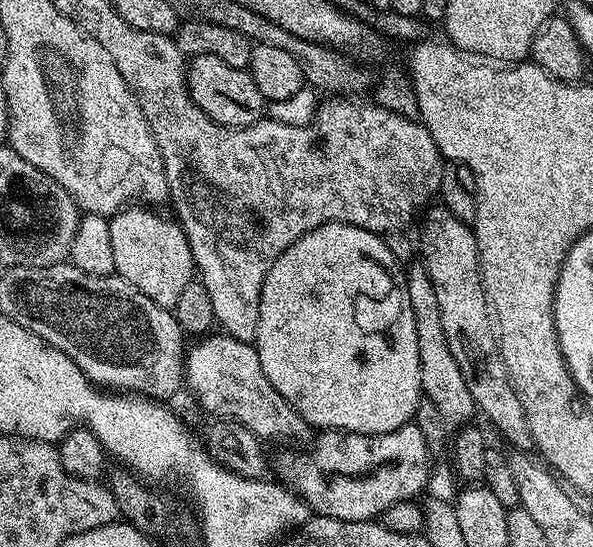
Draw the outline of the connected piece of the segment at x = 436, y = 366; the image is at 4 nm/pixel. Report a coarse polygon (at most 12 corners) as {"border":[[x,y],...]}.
{"border":[[407,268],[418,329],[420,390],[449,428],[471,424],[476,402],[446,345],[434,281]]}

